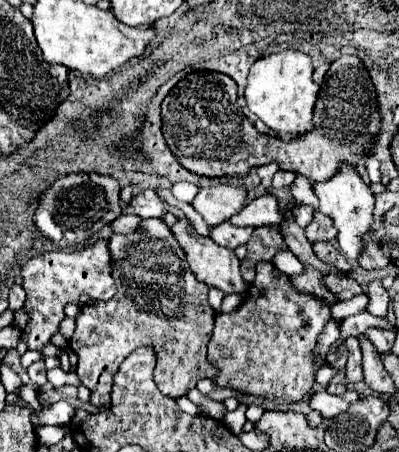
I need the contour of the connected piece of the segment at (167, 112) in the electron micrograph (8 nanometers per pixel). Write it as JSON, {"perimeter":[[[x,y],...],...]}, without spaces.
{"perimeter":[[[341,56],[329,66],[315,106],[315,130],[291,142],[259,134],[237,106],[237,84],[217,72],[189,72],[163,100],[161,114],[163,136],[177,162],[207,178],[243,178],[253,166],[275,162],[281,170],[299,172],[309,180],[327,180],[339,162],[355,166],[363,160],[381,124],[371,78],[357,56]]]}

